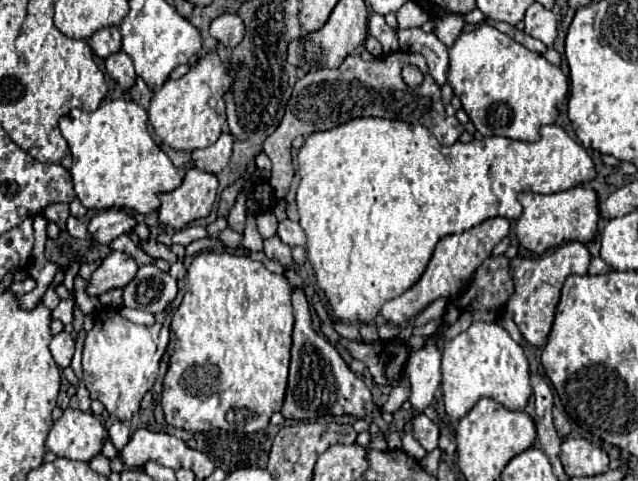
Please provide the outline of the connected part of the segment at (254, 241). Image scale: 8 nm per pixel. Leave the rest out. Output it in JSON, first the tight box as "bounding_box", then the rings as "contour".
{"bounding_box":[242,215,262,251],"contour":[[[250,215],[246,219],[246,231],[244,231],[244,239],[242,239],[242,247],[246,247],[248,251],[262,251],[262,237],[256,229],[256,219]]]}

